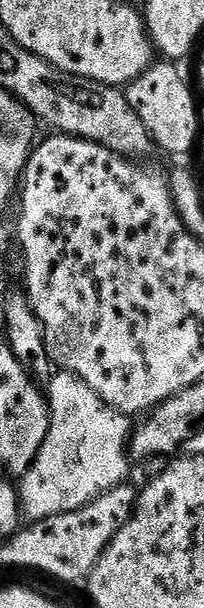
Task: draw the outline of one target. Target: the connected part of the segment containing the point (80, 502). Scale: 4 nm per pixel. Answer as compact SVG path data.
M56 372L46 382L45 396L51 407L49 431L37 459L17 485L19 508L28 522L77 511L128 480L129 438L133 432L128 414L109 407L89 383L72 373Z

